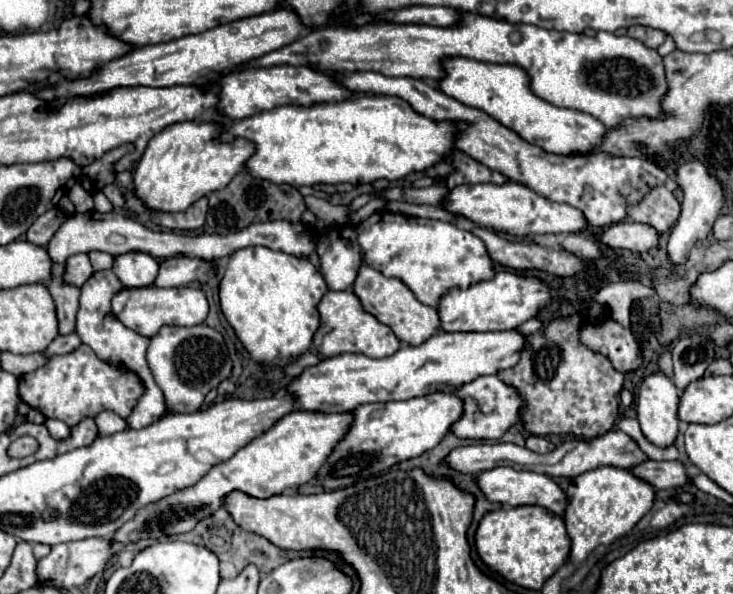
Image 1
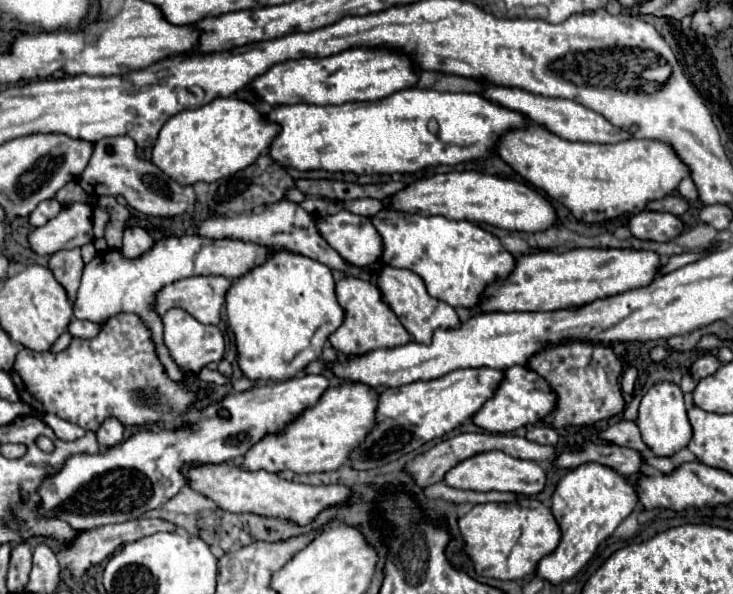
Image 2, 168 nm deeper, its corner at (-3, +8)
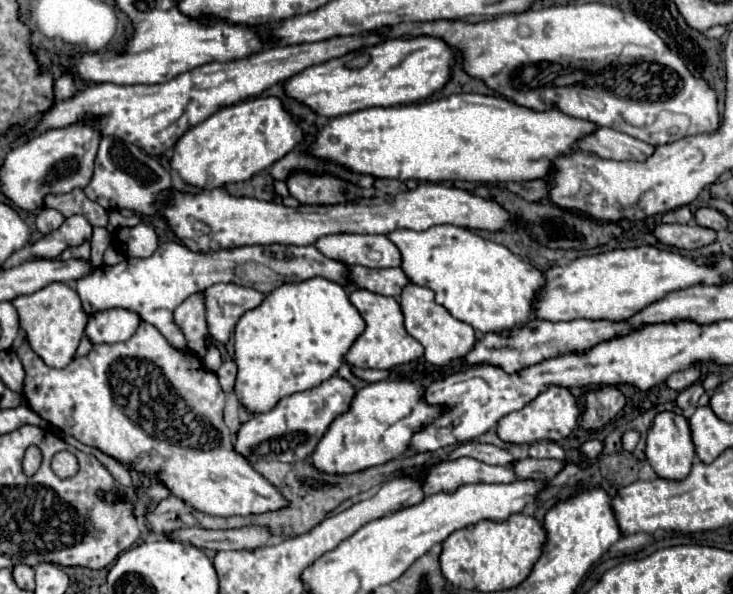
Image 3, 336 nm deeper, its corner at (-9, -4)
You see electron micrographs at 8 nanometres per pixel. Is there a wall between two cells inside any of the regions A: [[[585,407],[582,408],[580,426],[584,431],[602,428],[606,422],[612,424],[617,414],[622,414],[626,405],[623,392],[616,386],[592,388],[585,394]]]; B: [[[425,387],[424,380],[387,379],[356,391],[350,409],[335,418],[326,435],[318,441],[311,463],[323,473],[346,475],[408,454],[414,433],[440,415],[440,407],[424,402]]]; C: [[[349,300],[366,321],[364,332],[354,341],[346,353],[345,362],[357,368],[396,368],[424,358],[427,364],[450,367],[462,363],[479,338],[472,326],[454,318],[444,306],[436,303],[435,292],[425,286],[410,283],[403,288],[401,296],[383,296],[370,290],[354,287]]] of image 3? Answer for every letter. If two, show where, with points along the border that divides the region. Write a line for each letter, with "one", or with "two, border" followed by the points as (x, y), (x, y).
A: one
B: one
C: two, border (398, 298), (405, 329), (423, 347), (423, 356)

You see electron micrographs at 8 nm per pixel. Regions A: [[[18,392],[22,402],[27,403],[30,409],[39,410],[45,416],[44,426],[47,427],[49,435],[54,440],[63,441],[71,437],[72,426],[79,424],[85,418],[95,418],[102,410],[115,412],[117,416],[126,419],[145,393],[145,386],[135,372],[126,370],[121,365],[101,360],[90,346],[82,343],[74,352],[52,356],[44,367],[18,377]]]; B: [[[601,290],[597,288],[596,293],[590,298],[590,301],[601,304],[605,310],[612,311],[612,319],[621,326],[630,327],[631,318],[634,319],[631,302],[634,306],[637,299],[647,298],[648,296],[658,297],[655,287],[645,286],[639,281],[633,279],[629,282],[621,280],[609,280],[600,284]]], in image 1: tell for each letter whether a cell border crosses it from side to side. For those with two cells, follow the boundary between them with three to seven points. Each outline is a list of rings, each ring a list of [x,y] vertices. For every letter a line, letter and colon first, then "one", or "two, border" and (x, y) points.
A: two, border (46, 419), (61, 419), (70, 427)
B: one

